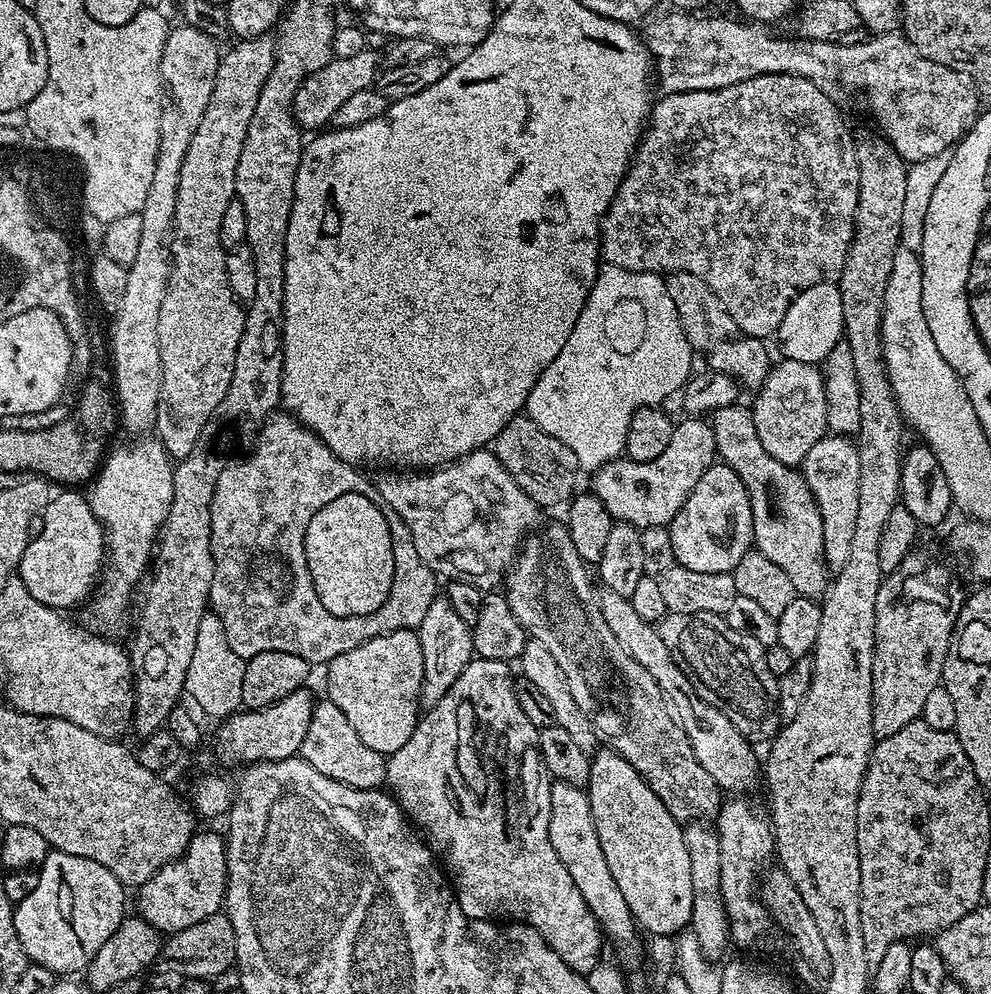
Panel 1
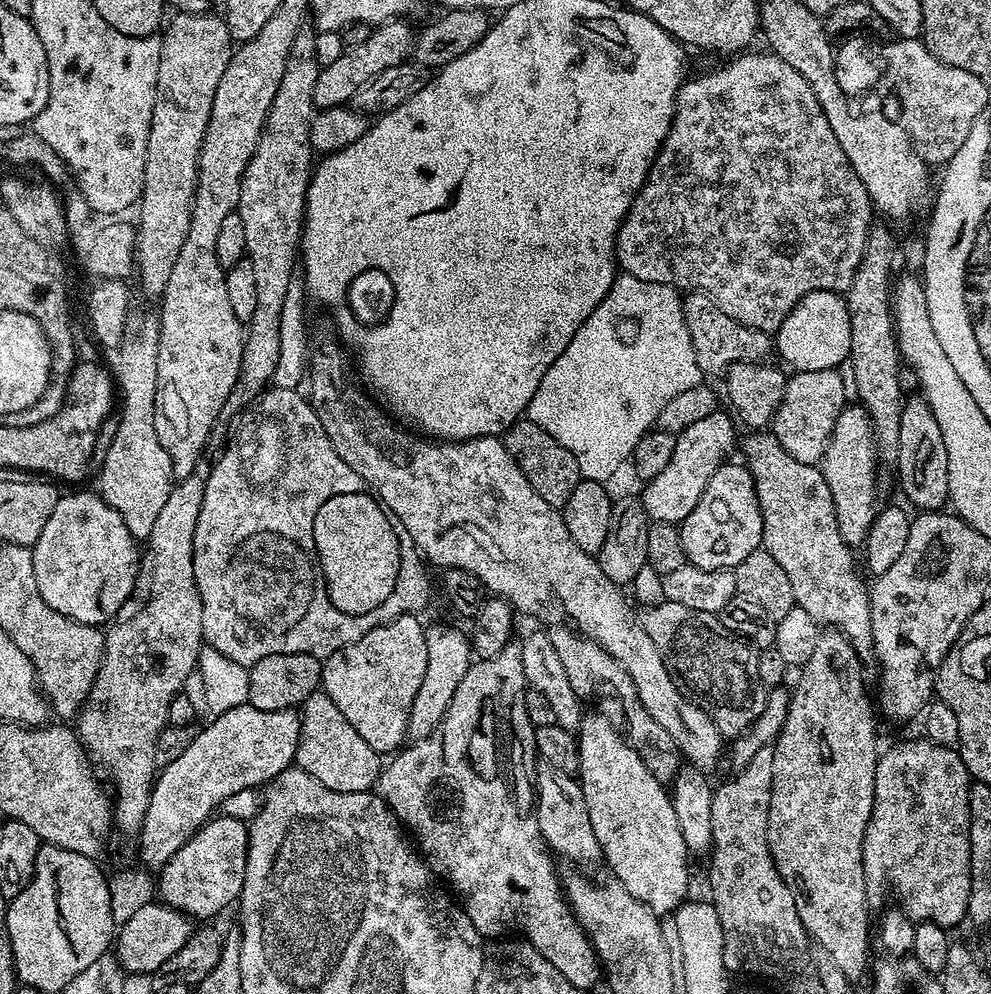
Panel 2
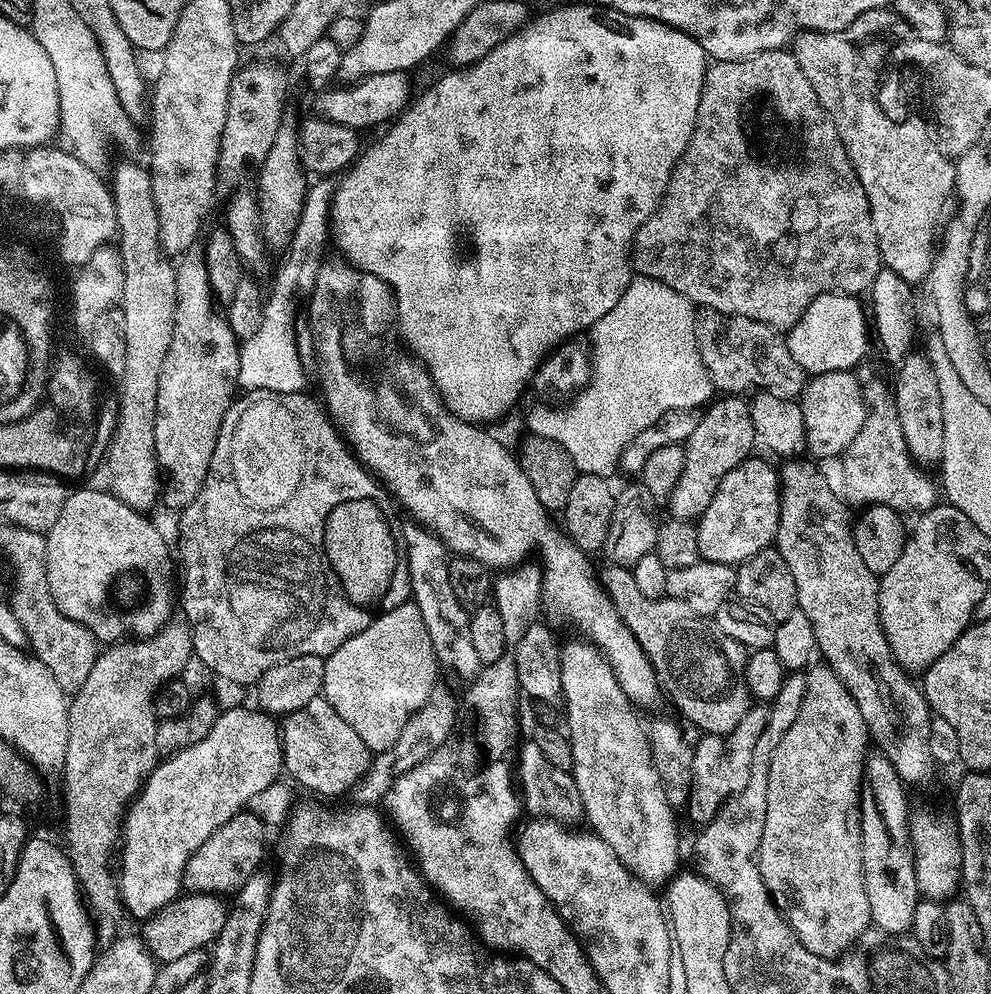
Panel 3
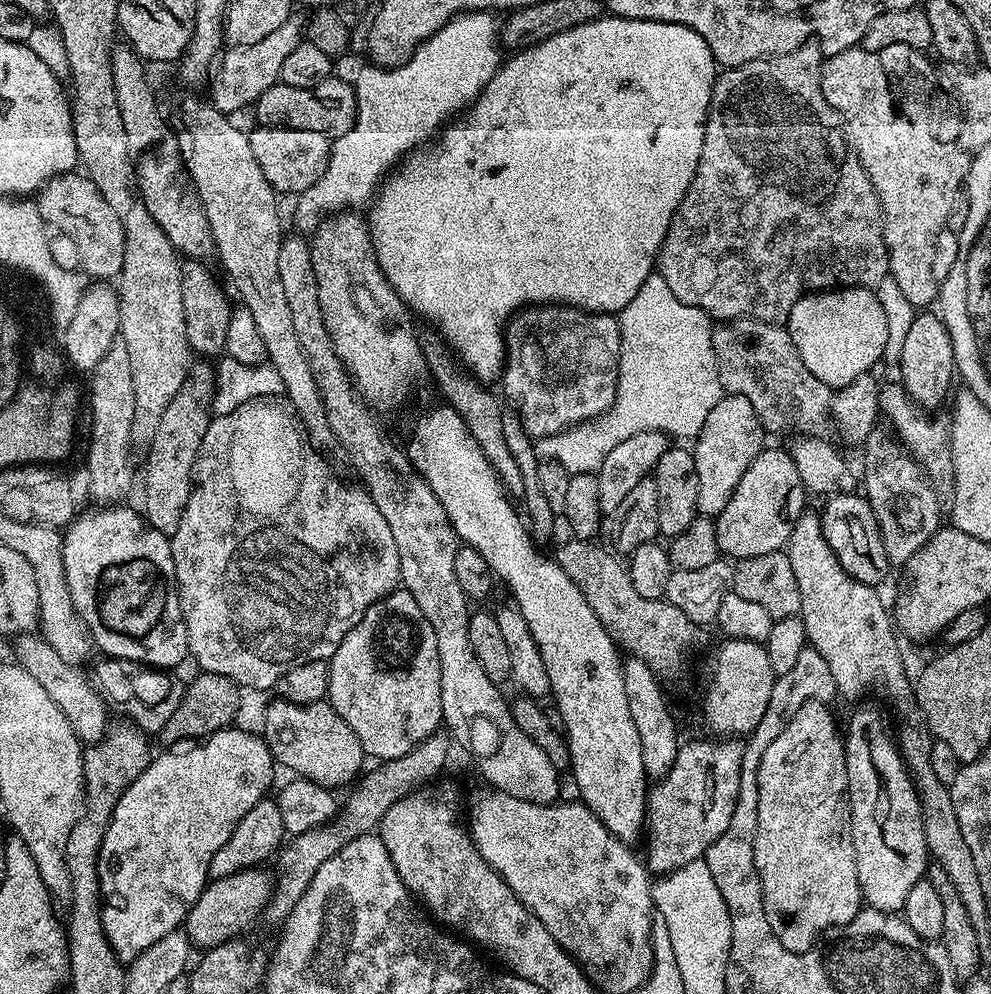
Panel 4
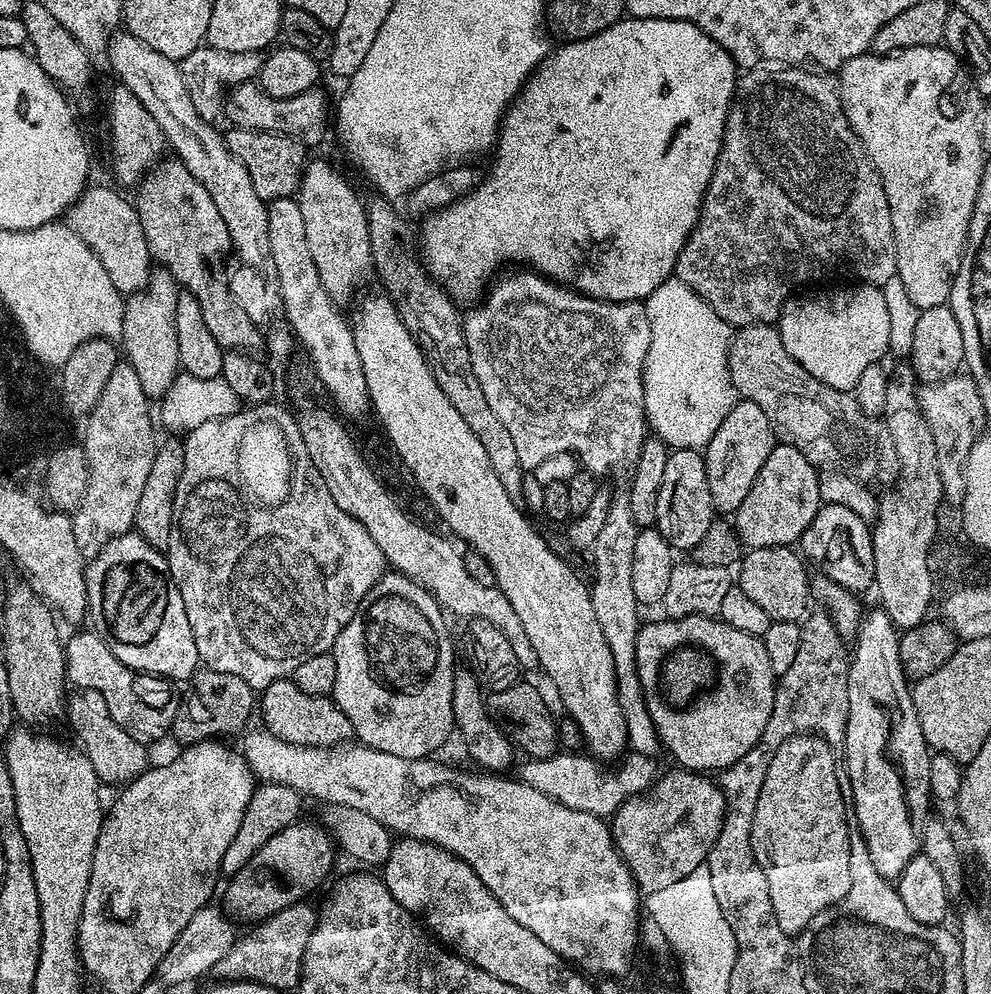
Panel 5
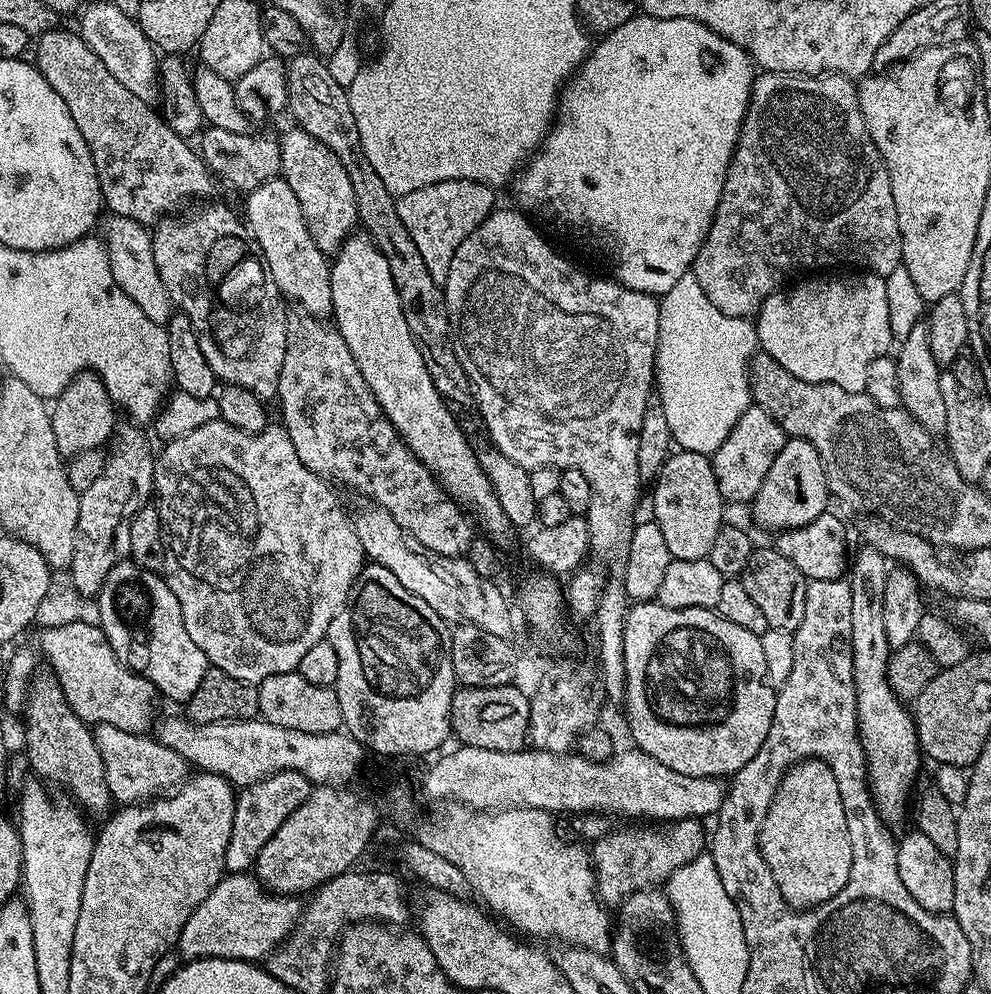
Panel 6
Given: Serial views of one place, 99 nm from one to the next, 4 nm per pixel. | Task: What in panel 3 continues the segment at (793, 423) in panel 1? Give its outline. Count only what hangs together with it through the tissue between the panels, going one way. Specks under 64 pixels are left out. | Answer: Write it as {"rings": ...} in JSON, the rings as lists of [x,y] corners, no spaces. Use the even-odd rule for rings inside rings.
{"rings":[[[855,371],[827,372],[821,376],[812,376],[804,385],[804,391],[798,397],[802,412],[802,422],[805,423],[805,442],[807,451],[816,456],[843,457],[844,451],[858,438],[858,430],[862,430],[862,422],[868,416],[868,408],[864,404],[864,390],[861,377],[856,377]]]}

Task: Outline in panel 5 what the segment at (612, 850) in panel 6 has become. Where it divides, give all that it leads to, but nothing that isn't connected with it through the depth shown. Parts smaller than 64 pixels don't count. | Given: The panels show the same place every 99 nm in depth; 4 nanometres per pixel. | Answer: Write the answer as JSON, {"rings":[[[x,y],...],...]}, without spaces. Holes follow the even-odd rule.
{"rings":[[[675,771],[663,773],[647,794],[627,800],[610,818],[612,841],[644,894],[662,890],[705,867],[724,825],[724,792],[719,783],[711,784],[704,774]]]}

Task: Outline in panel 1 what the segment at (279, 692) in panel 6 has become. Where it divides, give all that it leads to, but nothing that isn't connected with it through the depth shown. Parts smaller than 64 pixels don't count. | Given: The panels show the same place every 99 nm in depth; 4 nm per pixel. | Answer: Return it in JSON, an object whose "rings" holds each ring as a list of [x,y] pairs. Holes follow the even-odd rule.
{"rings":[[[327,698],[313,703],[310,727],[306,729],[306,738],[302,738],[298,755],[301,760],[310,762],[318,774],[326,774],[326,778],[334,778],[334,782],[342,782],[346,786],[379,789],[388,778],[386,757],[378,750],[370,750],[370,746],[358,738],[346,714],[342,714],[342,710],[338,710],[338,706]]]}

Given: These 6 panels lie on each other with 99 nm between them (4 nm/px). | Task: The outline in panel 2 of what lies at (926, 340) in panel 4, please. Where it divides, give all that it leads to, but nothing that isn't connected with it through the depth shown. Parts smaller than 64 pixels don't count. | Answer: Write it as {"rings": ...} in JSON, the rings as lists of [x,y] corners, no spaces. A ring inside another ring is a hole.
{"rings":[[[919,394],[909,395],[902,406],[900,449],[894,461],[900,475],[900,488],[916,510],[940,510],[949,503],[950,466],[946,458],[946,442],[942,442],[942,430],[938,418]]]}

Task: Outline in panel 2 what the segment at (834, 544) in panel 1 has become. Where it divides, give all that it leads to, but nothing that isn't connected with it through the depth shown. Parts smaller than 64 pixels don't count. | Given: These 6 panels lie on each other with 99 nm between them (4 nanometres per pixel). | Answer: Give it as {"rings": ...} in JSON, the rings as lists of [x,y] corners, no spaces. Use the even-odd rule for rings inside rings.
{"rings":[[[845,406],[840,409],[840,417],[832,431],[832,437],[824,451],[824,458],[818,467],[826,478],[826,486],[830,486],[830,494],[834,498],[834,510],[838,518],[838,530],[845,544],[856,550],[864,543],[868,528],[872,524],[876,504],[876,443],[872,441],[872,423],[863,406]]]}

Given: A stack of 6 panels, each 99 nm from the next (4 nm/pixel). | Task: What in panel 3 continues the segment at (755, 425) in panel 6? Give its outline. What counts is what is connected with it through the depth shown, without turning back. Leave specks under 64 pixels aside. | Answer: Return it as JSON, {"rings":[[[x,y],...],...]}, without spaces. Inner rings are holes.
{"rings":[[[724,394],[719,398],[707,405],[708,413],[696,420],[694,430],[683,441],[682,478],[678,478],[666,501],[673,520],[699,520],[706,506],[710,506],[710,498],[714,498],[718,482],[722,482],[722,478],[726,478],[734,466],[753,455],[752,444],[754,446],[757,443],[757,437],[749,412],[749,401],[740,394]]]}

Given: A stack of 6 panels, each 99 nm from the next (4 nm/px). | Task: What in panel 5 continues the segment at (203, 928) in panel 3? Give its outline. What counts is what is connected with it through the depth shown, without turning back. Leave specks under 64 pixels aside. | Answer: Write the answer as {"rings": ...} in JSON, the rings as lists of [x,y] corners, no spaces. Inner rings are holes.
{"rings":[[[304,823],[291,824],[286,830],[274,834],[274,838],[270,838],[270,842],[266,842],[266,846],[262,846],[262,850],[258,850],[258,854],[254,854],[254,858],[227,881],[223,907],[237,921],[266,920],[278,914],[278,910],[286,910],[286,906],[301,903],[327,878],[338,855],[337,845],[329,831],[319,823]]]}

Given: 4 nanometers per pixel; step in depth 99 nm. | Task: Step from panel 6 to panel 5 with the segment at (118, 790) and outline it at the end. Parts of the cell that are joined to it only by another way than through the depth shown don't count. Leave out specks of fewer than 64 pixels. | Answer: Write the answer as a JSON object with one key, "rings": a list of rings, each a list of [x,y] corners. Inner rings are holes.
{"rings":[[[89,688],[83,689],[79,694],[67,701],[66,721],[72,727],[72,732],[76,735],[75,743],[78,745],[85,758],[94,766],[94,774],[98,777],[101,785],[120,784],[127,785],[136,779],[143,772],[147,772],[150,767],[148,761],[149,749],[140,744],[110,714],[106,706],[106,696],[98,694]]]}

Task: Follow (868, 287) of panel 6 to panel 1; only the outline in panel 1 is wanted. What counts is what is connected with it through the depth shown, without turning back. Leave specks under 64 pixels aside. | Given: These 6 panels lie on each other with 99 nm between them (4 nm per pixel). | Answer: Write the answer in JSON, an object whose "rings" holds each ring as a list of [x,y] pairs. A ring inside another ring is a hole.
{"rings":[[[825,282],[802,290],[798,298],[790,302],[790,310],[786,310],[786,318],[782,318],[775,339],[780,340],[785,360],[814,365],[827,360],[828,355],[845,339],[844,311],[839,287],[835,283]]]}

